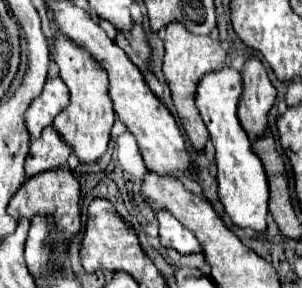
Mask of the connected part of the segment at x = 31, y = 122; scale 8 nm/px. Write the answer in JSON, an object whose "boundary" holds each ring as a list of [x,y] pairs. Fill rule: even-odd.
{"boundary":[[[60,77],[48,79],[44,91],[30,103],[26,111],[26,127],[32,139],[38,139],[42,129],[52,125],[54,117],[68,105],[68,87]]]}

